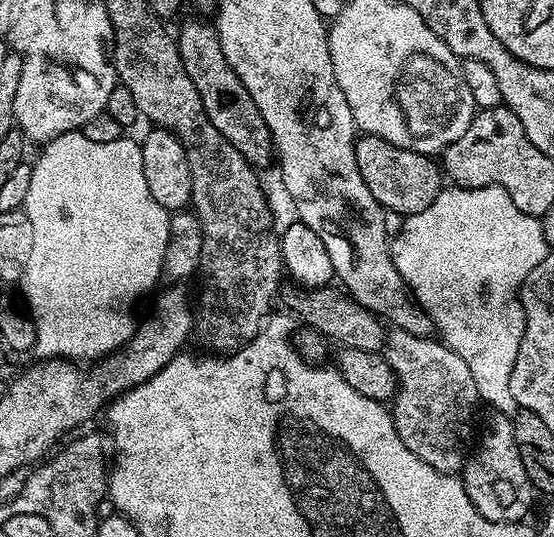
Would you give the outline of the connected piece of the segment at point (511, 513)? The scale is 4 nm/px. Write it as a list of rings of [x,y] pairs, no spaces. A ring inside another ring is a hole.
[[[492,412],[483,434],[478,434],[477,444],[470,450],[467,464],[461,470],[464,491],[473,507],[490,521],[523,521],[531,509],[533,490],[525,466],[521,464],[521,451],[513,439],[513,420],[504,414]]]

